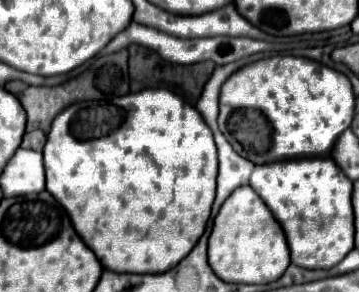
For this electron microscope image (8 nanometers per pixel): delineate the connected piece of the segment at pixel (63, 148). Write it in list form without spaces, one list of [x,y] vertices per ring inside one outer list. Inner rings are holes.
[[[143,89],[139,93],[113,97],[111,103],[109,101],[81,101],[81,103],[69,105],[53,119],[53,125],[51,125],[51,131],[47,135],[47,143],[43,149],[43,163],[45,163],[45,189],[53,193],[53,197],[65,207],[65,211],[71,217],[73,227],[77,229],[85,245],[93,249],[101,265],[117,273],[165,273],[173,265],[177,265],[189,253],[189,249],[193,249],[193,245],[199,241],[201,233],[205,231],[205,225],[211,215],[211,205],[216,195],[217,147],[213,141],[213,133],[205,125],[197,109],[185,103],[177,93],[169,89]]]

